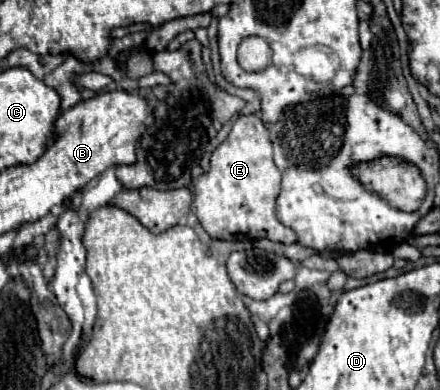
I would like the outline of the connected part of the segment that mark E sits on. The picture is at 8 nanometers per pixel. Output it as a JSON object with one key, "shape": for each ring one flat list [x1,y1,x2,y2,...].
{"shape":[[240,115,224,143,214,149,206,175,192,179,194,207,200,225,212,239,256,241,270,239,284,245,296,243,294,229,282,225,276,217,276,197,280,191,280,171,272,161,270,133,258,115]]}

